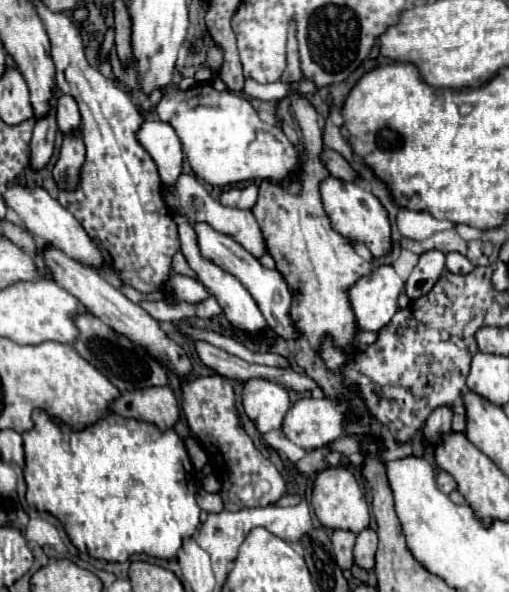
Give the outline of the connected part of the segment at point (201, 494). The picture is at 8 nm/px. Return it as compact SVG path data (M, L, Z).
M205 490L197 492L197 502L199 502L199 508L205 510L205 512L221 512L221 508L223 508L221 496L219 494L209 494Z

